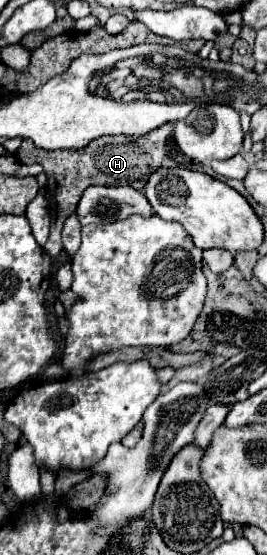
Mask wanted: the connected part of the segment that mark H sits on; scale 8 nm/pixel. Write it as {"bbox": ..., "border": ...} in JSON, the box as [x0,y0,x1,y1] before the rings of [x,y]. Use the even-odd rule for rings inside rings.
{"bbox":[16,123,172,257],"border":[[[166,123],[158,127],[156,131],[150,131],[140,137],[128,137],[128,135],[110,135],[110,137],[100,137],[90,141],[84,149],[58,149],[58,151],[46,151],[38,149],[30,139],[24,139],[22,145],[16,151],[16,157],[24,165],[32,163],[42,163],[44,173],[48,177],[48,201],[50,201],[50,215],[52,215],[52,225],[50,225],[50,237],[46,243],[46,253],[50,257],[56,257],[62,251],[62,241],[60,241],[60,231],[70,213],[76,211],[78,199],[82,191],[90,185],[106,185],[106,187],[118,187],[118,185],[130,185],[134,189],[144,189],[146,179],[150,173],[154,173],[162,159],[166,157],[166,139],[172,133],[172,123]]]}

